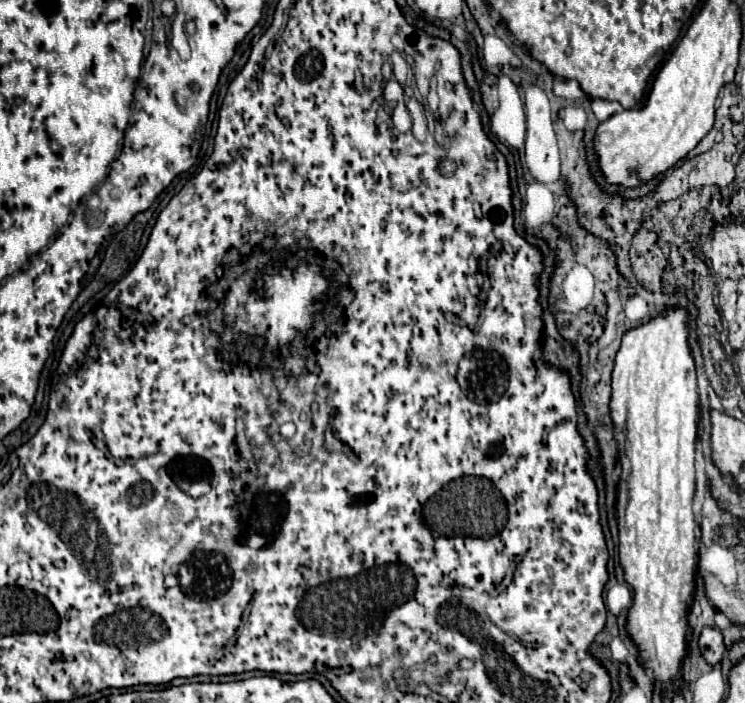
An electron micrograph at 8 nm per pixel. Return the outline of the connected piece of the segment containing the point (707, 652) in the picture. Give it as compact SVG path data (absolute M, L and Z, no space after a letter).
M705 626L701 630L701 636L699 636L699 642L697 644L699 644L699 650L701 650L703 658L707 660L707 664L715 666L723 658L725 644L723 644L723 636L721 636L719 628Z

